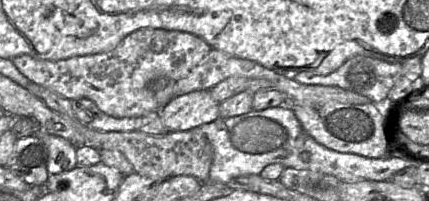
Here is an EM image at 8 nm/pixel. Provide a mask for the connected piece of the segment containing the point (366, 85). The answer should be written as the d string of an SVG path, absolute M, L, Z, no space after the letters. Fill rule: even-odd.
M357 55L348 59L337 70L329 74L315 74L310 71L301 71L294 74L293 79L301 84L336 86L368 97L372 103L382 105L388 99L388 92L402 75L400 63L389 63L377 58Z

